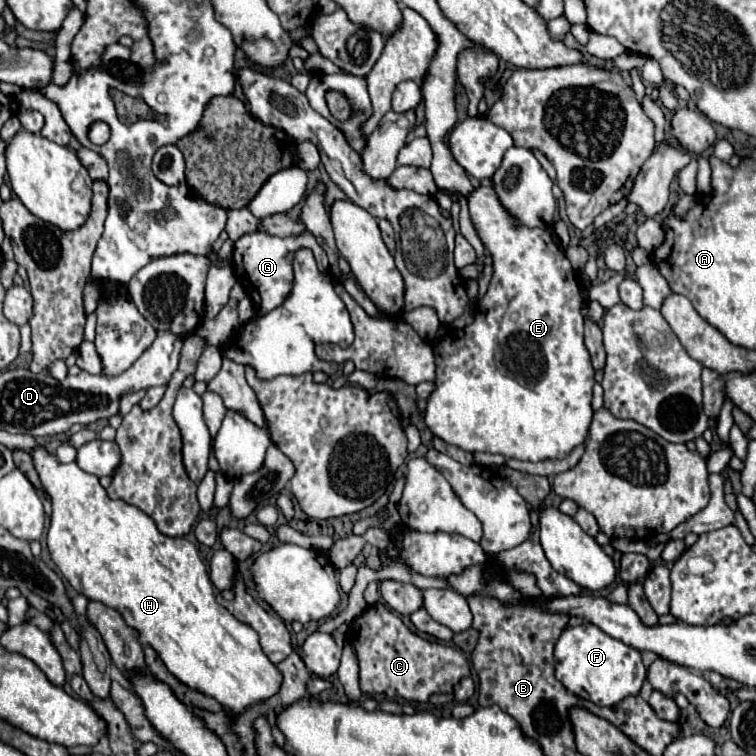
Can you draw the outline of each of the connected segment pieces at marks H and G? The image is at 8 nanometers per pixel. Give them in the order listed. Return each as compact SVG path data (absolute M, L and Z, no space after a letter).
M38 447L32 453L32 459L40 481L52 499L52 519L48 529L52 561L78 593L116 609L126 625L138 631L138 641L158 651L158 657L178 681L194 691L214 697L228 717L242 715L250 705L262 703L280 691L282 671L262 651L258 633L216 603L214 585L194 543L184 537L162 535L146 513L124 501L108 499L98 477L84 473L76 463L60 465L56 455L50 455L44 447Z
M304 231L302 235L286 237L286 239L272 237L266 233L250 233L250 235L244 235L236 241L232 267L234 267L238 283L242 283L242 289L254 301L258 317L262 317L262 315L270 313L274 307L282 305L282 301L290 293L292 277L294 277L292 275L292 261L294 261L296 251L302 247L306 247L314 253L314 259L320 265L320 271L326 273L330 267L328 259L326 259L326 251L322 251L322 245L314 239L314 235L310 235L310 231Z

